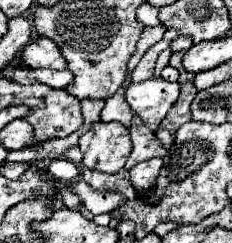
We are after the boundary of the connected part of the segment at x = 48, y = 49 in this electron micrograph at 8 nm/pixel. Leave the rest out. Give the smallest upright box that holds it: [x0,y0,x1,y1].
[20,38,66,70]

